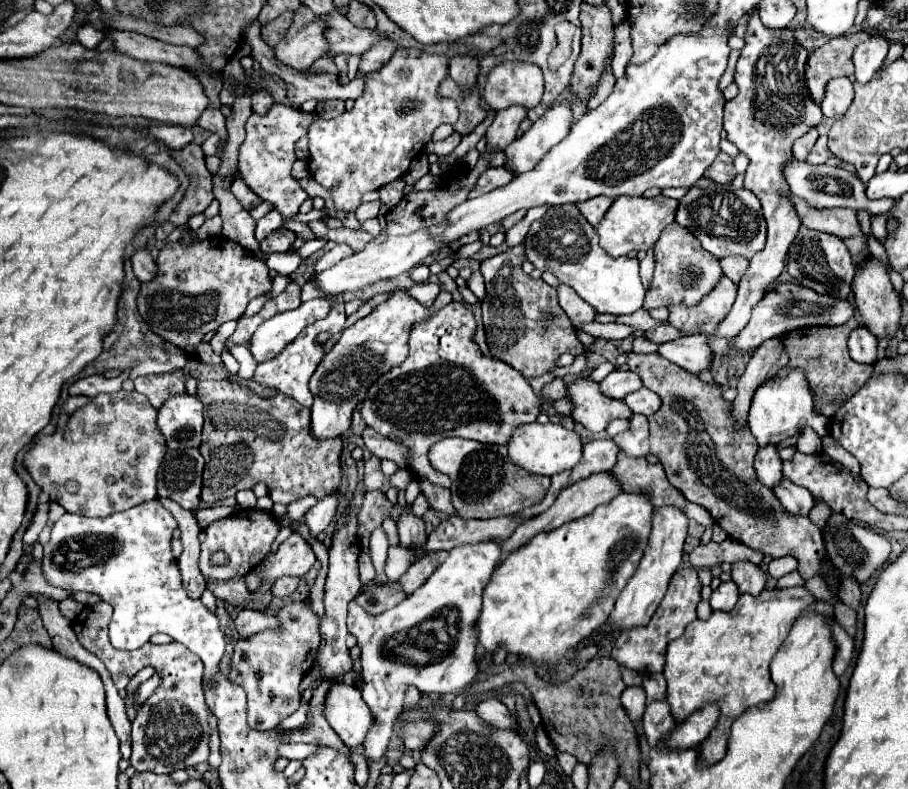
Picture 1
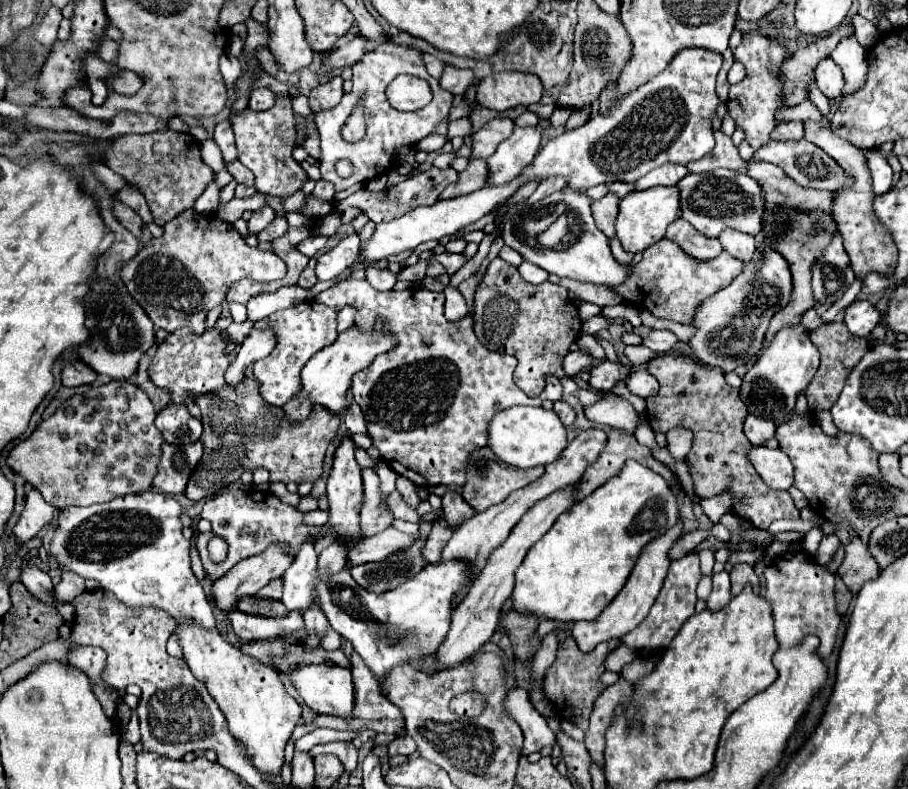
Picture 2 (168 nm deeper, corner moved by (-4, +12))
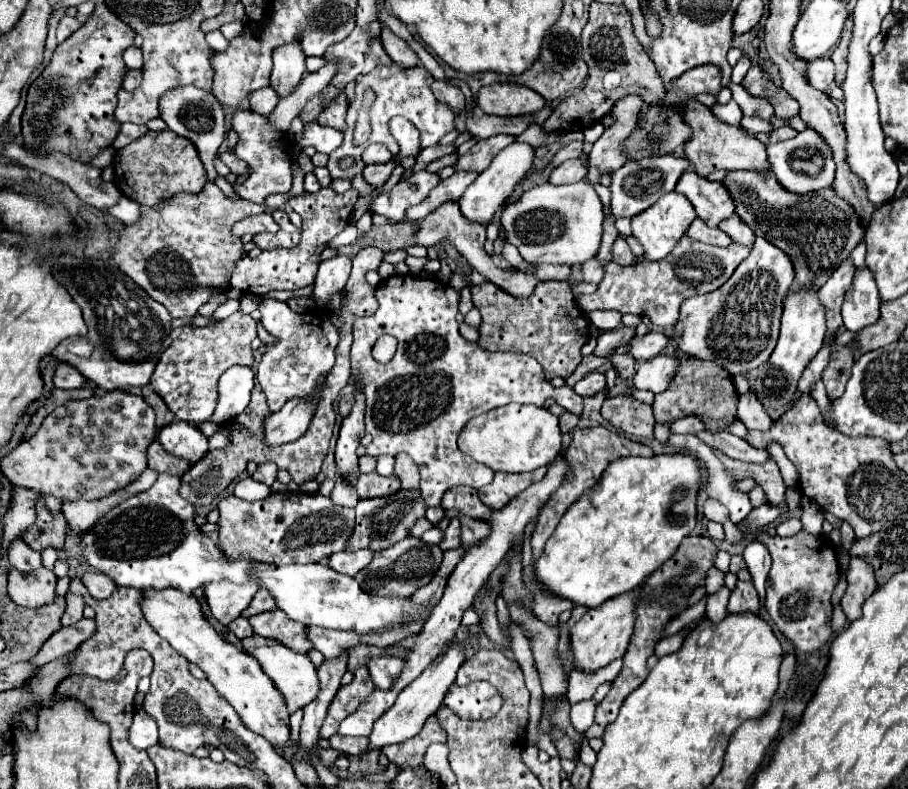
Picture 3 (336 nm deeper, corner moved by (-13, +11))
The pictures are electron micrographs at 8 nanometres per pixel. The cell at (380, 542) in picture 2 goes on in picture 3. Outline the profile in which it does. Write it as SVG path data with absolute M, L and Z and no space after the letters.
M359 549L359 551L341 551L329 557L327 565L343 575L357 575L363 567L369 565L369 559L373 559L373 551L369 549Z

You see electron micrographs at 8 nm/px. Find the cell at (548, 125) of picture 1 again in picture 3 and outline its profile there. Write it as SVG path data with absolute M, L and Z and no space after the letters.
M511 143L509 147L505 147L493 161L491 165L467 187L467 191L463 193L463 197L459 199L459 207L461 207L461 213L465 215L467 221L471 223L479 223L479 225L485 225L493 219L493 215L497 213L499 207L503 207L507 203L507 199L511 197L513 193L513 187L527 175L527 171L531 169L531 163L533 163L533 155L535 155L535 149L527 143Z

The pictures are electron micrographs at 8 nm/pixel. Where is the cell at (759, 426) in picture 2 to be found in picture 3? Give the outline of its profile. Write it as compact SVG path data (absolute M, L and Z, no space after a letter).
M749 391L745 395L739 395L739 403L737 403L737 419L747 427L747 429L757 429L757 431L767 431L773 421L771 417L765 413L763 405L759 403L759 399Z

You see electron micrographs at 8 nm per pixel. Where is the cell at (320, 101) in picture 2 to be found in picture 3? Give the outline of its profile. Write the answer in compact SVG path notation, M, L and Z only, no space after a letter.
M343 93L343 97L341 97L337 103L333 103L333 107L327 107L327 109L319 115L317 123L319 123L319 125L333 127L333 129L337 129L337 131L345 131L345 129L347 129L347 127L345 127L345 113L347 113L347 99L345 99L345 93Z

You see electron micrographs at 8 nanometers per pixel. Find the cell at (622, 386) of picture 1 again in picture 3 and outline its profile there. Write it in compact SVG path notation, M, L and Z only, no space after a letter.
M589 373L587 377L583 377L581 381L577 381L573 385L573 391L581 397L591 397L603 389L605 389L605 375L603 373Z

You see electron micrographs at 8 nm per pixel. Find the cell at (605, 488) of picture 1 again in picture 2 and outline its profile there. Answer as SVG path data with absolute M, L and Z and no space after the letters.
M576 484L556 490L552 496L536 502L532 506L532 510L528 510L528 514L524 514L520 518L520 522L512 528L508 540L492 550L486 566L480 572L480 578L476 578L476 582L470 586L470 592L466 594L466 598L456 606L456 610L452 614L452 626L450 626L448 638L444 640L444 646L440 648L440 654L438 654L438 660L442 666L466 662L468 658L478 654L486 642L490 642L494 628L498 624L502 604L508 600L508 596L514 590L514 574L520 568L528 548L532 544L536 544L536 540L540 540L542 534L556 522L556 518L564 512L568 512L574 506L574 502L576 502Z

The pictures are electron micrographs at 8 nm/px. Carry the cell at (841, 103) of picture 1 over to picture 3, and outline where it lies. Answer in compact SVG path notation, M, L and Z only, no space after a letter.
M823 57L823 59L815 59L813 63L809 63L807 71L807 83L819 91L825 91L827 85L833 81L835 77L835 65L829 57Z

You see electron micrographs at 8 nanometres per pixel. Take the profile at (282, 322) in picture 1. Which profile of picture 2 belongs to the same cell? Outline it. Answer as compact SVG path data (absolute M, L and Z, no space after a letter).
M252 326L250 334L244 338L244 342L240 346L236 360L230 364L228 372L224 374L226 384L240 382L240 378L244 378L246 366L254 364L260 358L266 358L274 350L274 346L276 346L276 332L272 332L268 328Z

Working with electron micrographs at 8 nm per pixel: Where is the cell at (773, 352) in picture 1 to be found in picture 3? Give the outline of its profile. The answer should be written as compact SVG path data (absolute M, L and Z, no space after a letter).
M727 171L721 185L729 191L735 203L735 213L755 231L755 235L765 237L789 255L795 267L791 289L801 285L821 287L829 275L849 259L853 247L865 235L865 227L855 209L831 187L807 195L793 195L785 191L771 173L761 171Z

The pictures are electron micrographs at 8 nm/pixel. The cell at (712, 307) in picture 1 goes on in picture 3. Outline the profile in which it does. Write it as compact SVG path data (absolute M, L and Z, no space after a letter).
M685 235L661 261L643 259L633 267L621 267L613 261L607 263L599 289L593 295L577 295L575 303L585 313L593 309L615 309L619 313L633 313L639 317L647 315L655 325L673 327L679 315L679 305L685 299L721 287L747 255L749 247L743 247L739 243L731 243L729 247L715 247Z

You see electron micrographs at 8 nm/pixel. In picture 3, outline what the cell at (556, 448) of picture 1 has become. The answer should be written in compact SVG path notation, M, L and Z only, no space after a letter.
M509 403L473 417L459 433L459 449L473 461L505 473L527 473L549 465L561 451L559 419L545 407Z

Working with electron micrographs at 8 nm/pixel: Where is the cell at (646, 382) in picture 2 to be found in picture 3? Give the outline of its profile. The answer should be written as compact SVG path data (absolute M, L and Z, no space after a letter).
M661 353L661 355L641 363L637 375L633 377L633 385L637 389L649 389L653 393L661 393L673 379L677 365L679 365L677 357Z

